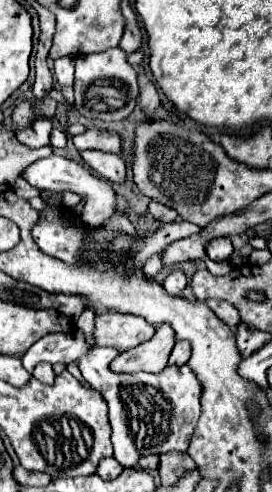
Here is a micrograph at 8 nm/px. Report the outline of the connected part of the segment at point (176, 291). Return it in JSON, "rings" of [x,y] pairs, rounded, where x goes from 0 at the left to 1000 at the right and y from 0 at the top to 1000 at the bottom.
{"rings":[[[665,551],[621,555],[621,563],[599,575],[599,587],[629,600],[673,600],[673,587],[688,583],[688,563]]]}

